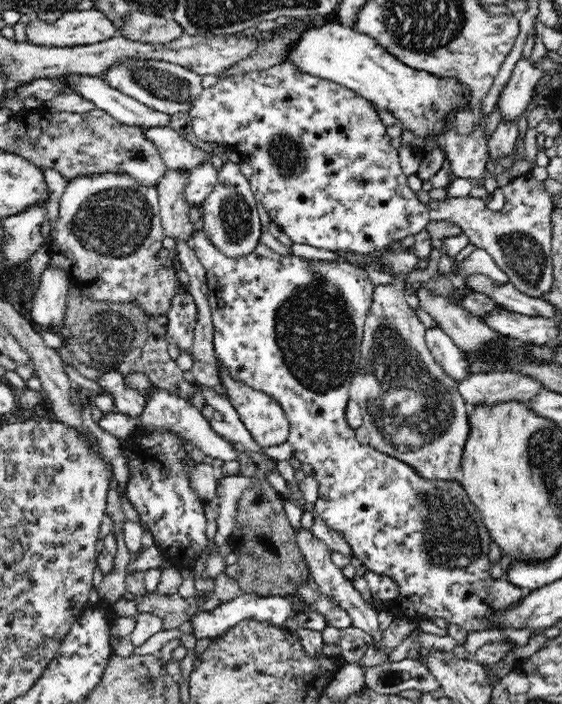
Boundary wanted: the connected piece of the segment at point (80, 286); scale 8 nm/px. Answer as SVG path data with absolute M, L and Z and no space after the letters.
M102 172L68 181L59 200L58 219L48 243L49 266L59 268L70 286L77 288L81 296L90 296L100 302L132 302L150 317L166 314L172 298L178 292L186 292L186 286L176 278L174 268L164 266L158 258L158 252L162 250L162 242L158 240L165 237L159 204L156 187L142 187L131 176L124 174Z

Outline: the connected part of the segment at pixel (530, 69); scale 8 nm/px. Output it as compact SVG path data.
M531 58L518 60L497 102L503 120L518 122L532 100L534 87L544 76L545 71L536 67Z

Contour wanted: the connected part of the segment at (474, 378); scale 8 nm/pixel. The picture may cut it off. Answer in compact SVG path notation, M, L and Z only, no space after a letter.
M511 370L472 372L466 380L456 382L469 407L498 405L509 401L529 403L542 385L535 378L513 373Z

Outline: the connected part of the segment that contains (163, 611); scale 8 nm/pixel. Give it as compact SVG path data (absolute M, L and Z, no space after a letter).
M203 586L198 596L192 598L182 598L176 594L145 593L143 596L135 597L139 612L150 612L154 616L160 617L164 624L162 630L172 630L184 624L186 620L191 620L197 613L198 608L213 595L210 586Z

